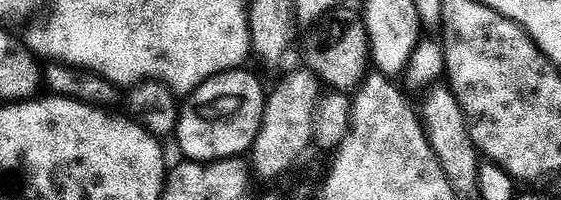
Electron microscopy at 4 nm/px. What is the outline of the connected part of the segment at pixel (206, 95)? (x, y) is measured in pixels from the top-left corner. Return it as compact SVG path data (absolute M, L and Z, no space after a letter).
M235 70L213 76L185 97L178 114L176 139L187 161L233 160L245 157L253 149L254 140L262 128L268 92L262 89L261 82L252 73L246 71Z

